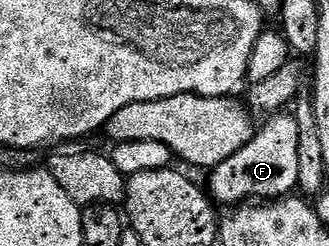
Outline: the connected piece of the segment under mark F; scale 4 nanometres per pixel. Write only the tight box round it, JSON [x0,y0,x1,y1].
[207,111,298,207]

